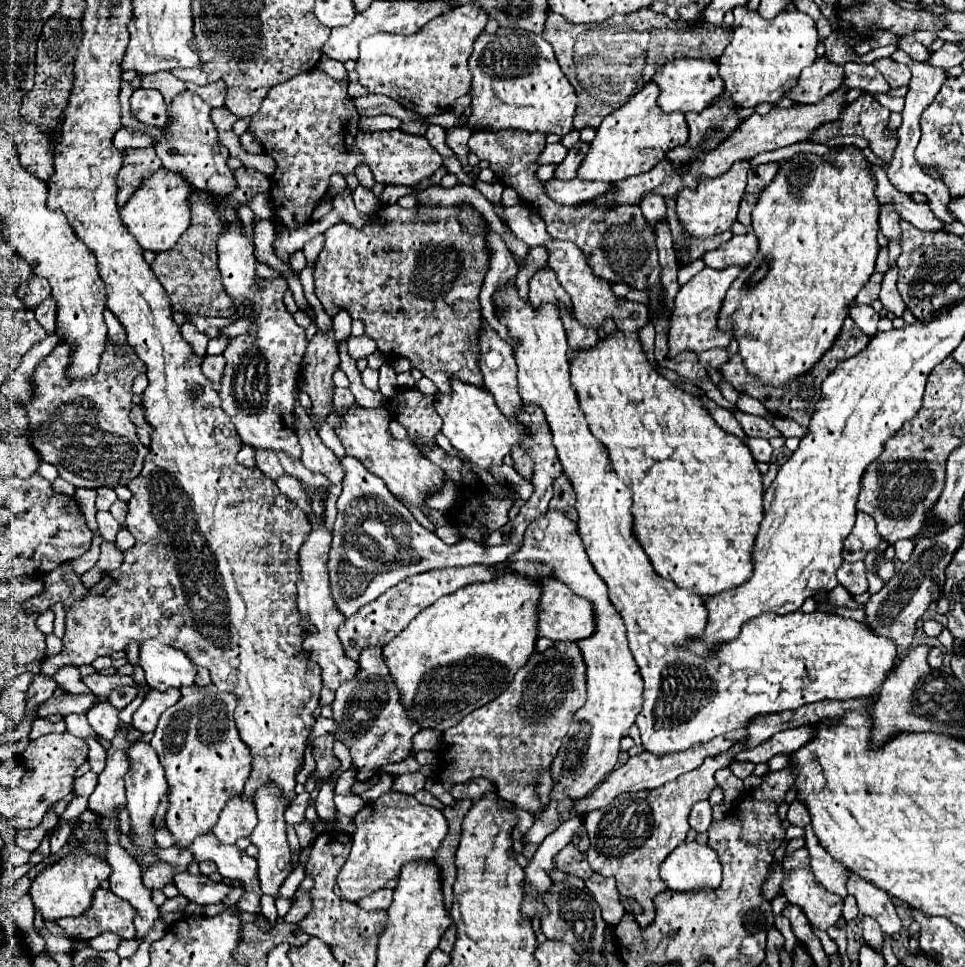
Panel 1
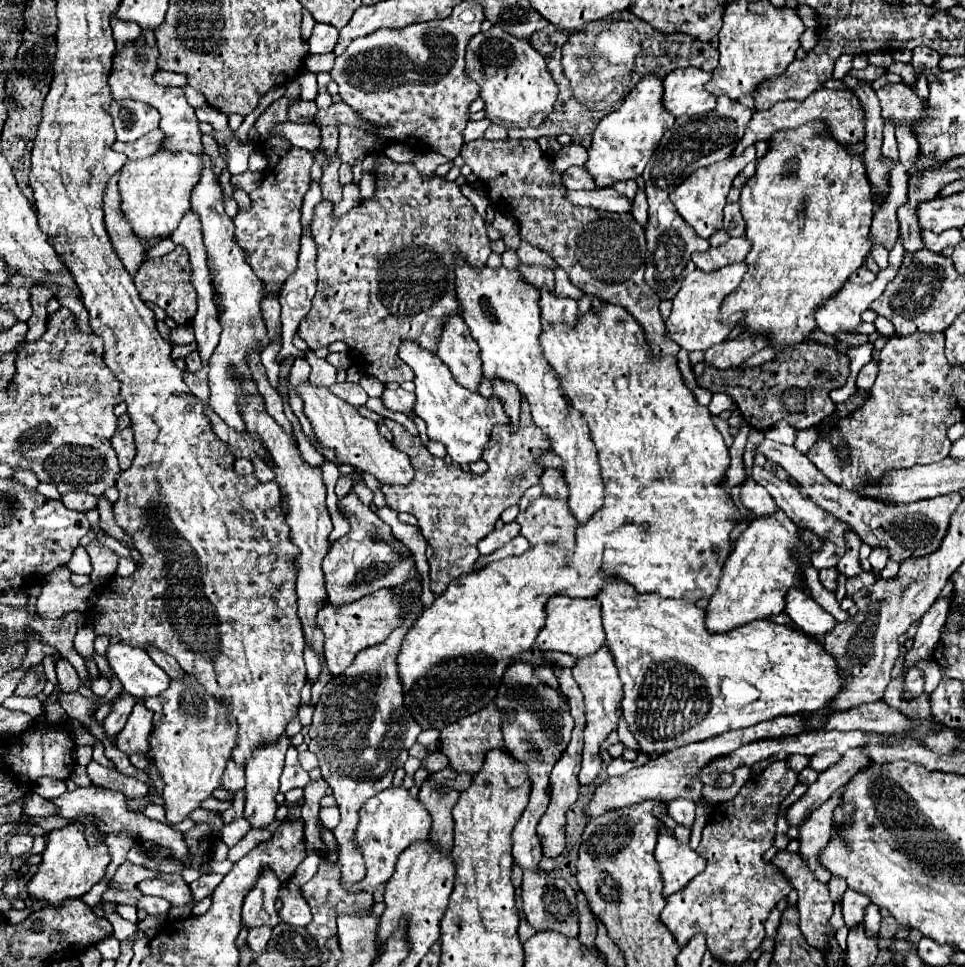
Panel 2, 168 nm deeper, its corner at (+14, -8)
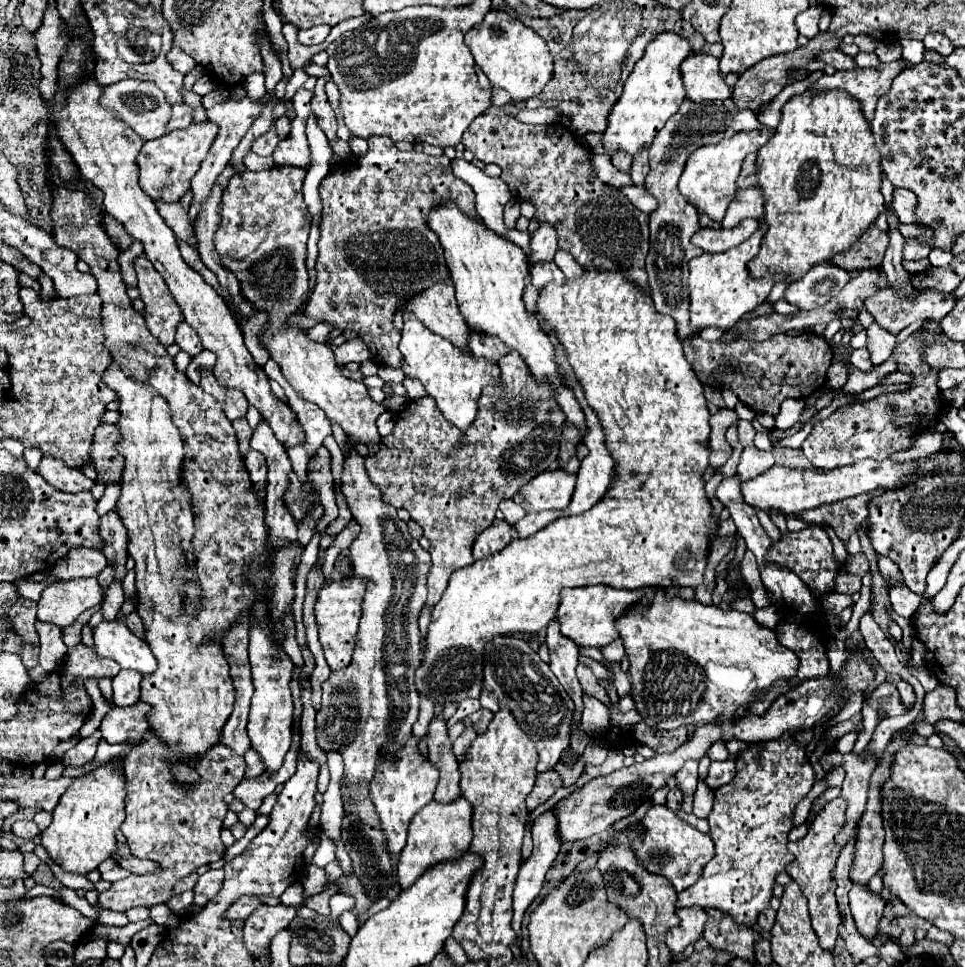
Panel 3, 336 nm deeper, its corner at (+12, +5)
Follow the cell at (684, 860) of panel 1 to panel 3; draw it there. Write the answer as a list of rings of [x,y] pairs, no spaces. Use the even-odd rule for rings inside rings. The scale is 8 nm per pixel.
[[[652,805],[640,823],[646,827],[646,835],[644,837],[634,835],[632,847],[636,847],[636,853],[646,865],[646,869],[656,875],[664,875],[678,893],[694,885],[704,865],[714,857],[712,839],[706,833],[700,833],[698,829],[690,827],[666,805]]]

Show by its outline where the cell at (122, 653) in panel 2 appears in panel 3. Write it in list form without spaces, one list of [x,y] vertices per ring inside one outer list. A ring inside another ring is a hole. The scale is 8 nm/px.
[[[102,621],[92,635],[96,653],[114,659],[122,669],[134,669],[142,675],[150,675],[158,667],[148,643],[138,639],[124,623]]]

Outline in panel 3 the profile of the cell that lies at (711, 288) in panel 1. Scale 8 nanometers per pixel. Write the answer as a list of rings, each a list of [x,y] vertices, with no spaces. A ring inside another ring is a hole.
[[[758,229],[746,243],[740,243],[738,247],[732,247],[724,253],[710,255],[704,253],[688,263],[690,277],[688,277],[688,293],[690,293],[690,323],[696,329],[704,327],[720,327],[728,329],[736,325],[740,317],[744,317],[748,311],[762,305],[772,289],[772,285],[764,285],[762,279],[750,279],[746,265],[752,257],[756,257],[762,229]]]

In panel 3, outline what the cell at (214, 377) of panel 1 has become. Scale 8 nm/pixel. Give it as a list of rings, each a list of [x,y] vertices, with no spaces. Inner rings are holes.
[[[182,321],[182,323],[178,325],[176,343],[178,343],[178,347],[180,347],[182,351],[186,351],[190,357],[194,357],[194,355],[198,355],[198,353],[202,351],[202,343],[200,343],[196,331],[194,331],[190,325],[186,325],[186,321]]]

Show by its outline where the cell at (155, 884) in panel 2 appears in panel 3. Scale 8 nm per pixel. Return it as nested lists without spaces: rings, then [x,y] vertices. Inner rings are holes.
[[[114,855],[114,859],[116,859],[124,869],[128,869],[128,871],[134,873],[134,875],[158,871],[158,865],[154,865],[154,861],[146,861],[146,859],[138,859],[138,857],[128,857],[128,859],[124,859],[124,857],[118,857],[118,855]]]

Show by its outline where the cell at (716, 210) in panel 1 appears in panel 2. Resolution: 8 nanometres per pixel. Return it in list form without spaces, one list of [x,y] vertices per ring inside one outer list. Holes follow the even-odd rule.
[[[750,146],[744,150],[744,154],[736,158],[728,158],[722,162],[716,162],[712,166],[700,168],[692,172],[674,192],[672,192],[672,204],[676,206],[678,214],[696,230],[698,236],[710,238],[716,230],[722,230],[722,210],[726,206],[726,194],[732,186],[732,180],[738,176],[738,172],[748,164],[756,160],[756,148]]]

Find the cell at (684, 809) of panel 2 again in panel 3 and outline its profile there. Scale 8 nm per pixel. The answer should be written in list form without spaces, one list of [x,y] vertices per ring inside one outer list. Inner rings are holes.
[[[688,761],[678,773],[676,773],[676,787],[682,791],[682,795],[694,795],[698,785],[698,763]]]

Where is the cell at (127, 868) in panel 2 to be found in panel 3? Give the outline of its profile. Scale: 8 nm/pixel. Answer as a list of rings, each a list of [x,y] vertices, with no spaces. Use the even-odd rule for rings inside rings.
[[[108,857],[106,861],[102,861],[102,865],[98,867],[98,871],[100,871],[102,879],[104,879],[104,881],[110,881],[110,883],[116,883],[116,881],[126,879],[126,877],[130,875],[130,871],[122,869],[122,867],[118,865],[118,861],[112,861],[112,857]]]

